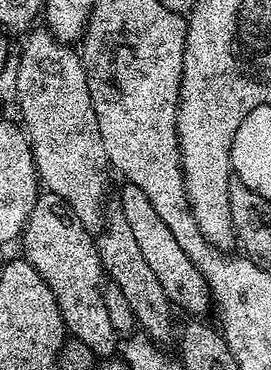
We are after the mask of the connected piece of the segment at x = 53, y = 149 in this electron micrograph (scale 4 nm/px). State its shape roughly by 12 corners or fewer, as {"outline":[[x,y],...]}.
{"outline":[[33,28],[16,65],[41,186],[99,230],[110,166],[84,64]]}

